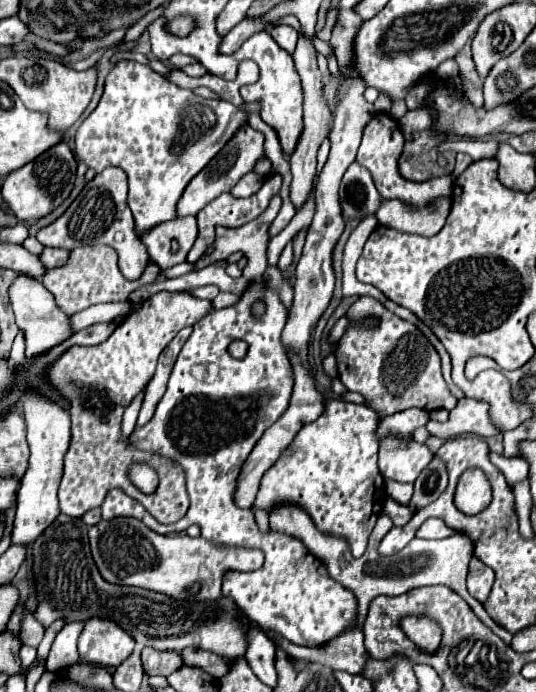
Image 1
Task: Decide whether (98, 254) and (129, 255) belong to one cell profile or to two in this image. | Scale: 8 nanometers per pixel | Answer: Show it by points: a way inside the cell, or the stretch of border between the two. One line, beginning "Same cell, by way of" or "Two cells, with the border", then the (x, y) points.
Two cells, with the border (71, 250), (88, 245), (107, 245), (113, 247), (116, 253), (118, 253), (120, 271), (129, 280), (141, 279), (151, 260)

